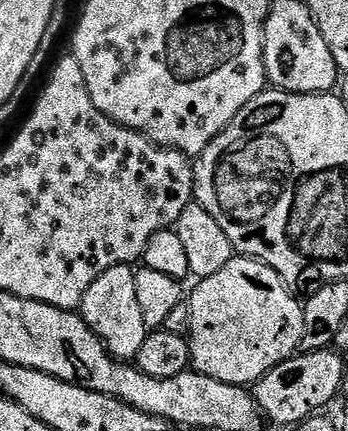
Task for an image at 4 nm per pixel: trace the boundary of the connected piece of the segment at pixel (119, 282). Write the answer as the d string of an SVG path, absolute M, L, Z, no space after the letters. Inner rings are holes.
M118 264L105 270L105 274L101 274L93 286L89 286L81 305L83 321L90 326L93 334L97 334L97 338L101 338L107 351L116 360L124 362L134 361L137 350L141 350L149 331L141 319L137 303L135 273L136 269L129 264Z

